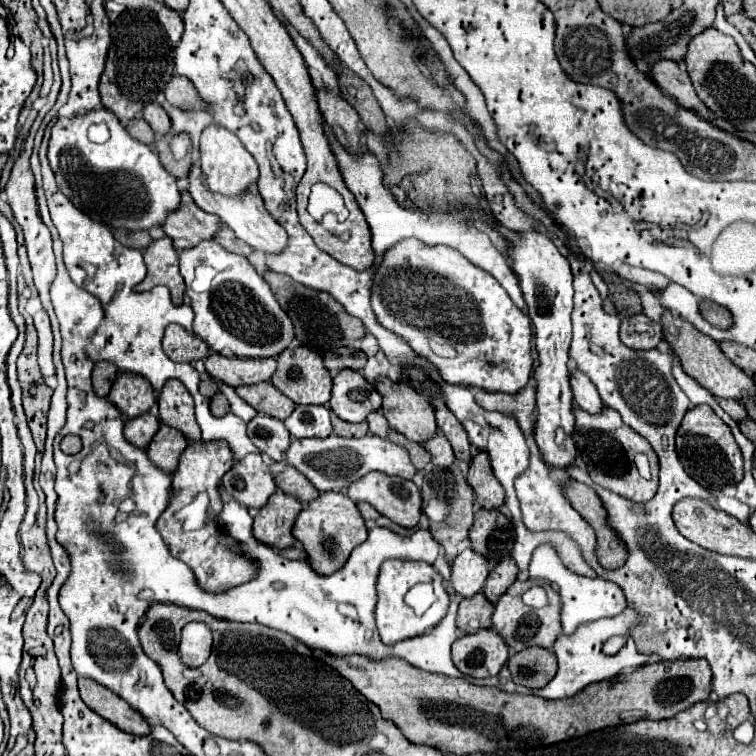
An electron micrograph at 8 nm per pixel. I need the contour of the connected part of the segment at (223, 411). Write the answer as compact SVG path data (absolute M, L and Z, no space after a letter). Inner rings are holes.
M216 392L216 394L212 396L212 400L210 400L210 412L212 412L214 416L226 416L226 414L230 412L230 404L228 404L228 400L224 398L222 392Z

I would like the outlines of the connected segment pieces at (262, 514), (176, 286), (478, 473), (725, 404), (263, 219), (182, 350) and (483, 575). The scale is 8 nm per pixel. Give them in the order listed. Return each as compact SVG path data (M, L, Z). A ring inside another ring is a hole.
M274 494L270 502L256 514L254 518L254 538L262 544L268 544L272 548L292 548L296 544L296 538L292 536L292 526L296 522L296 516L300 514L302 504L296 498L290 498L288 494Z
M160 238L156 242L152 242L146 250L144 250L144 262L148 268L146 278L136 286L138 292L146 292L152 290L158 284L164 284L170 288L172 294L172 302L178 306L182 304L182 296L184 296L184 280L180 276L178 270L178 252L172 246L170 238Z
M478 450L472 456L468 470L468 484L472 486L476 500L482 508L500 508L504 504L504 488L492 474L492 464L486 452Z
M718 398L718 404L720 404L720 406L722 406L722 408L724 408L736 422L748 418L746 408L744 408L740 402L736 402L736 400L724 400L724 398Z
M194 164L192 172L188 176L190 180L190 194L194 198L194 202L202 208L208 210L210 214L216 214L230 230L234 230L234 234L238 238L242 238L244 242L248 242L254 250L262 250L266 254L280 254L286 250L288 246L288 234L286 230L268 214L268 210L264 208L264 202L258 194L244 194L240 198L228 198L228 196L220 196L220 194L212 194L204 184L202 184L202 172L200 166Z
M170 324L166 328L162 348L172 362L196 362L208 354L208 346L178 324Z
M466 548L452 562L452 586L458 594L470 598L482 592L488 578L488 560L476 550Z

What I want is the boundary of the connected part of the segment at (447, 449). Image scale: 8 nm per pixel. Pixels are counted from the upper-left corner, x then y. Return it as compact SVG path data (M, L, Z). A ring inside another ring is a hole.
M442 434L430 438L430 440L424 442L422 446L430 452L430 456L432 456L432 464L434 464L434 466L442 466L442 468L444 468L444 466L450 466L450 464L456 460L450 442L448 442Z

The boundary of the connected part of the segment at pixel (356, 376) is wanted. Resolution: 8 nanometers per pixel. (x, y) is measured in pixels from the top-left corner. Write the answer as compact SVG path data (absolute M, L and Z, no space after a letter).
M340 370L334 378L330 408L346 422L362 422L366 416L382 406L380 394L368 386L364 376L356 370Z

